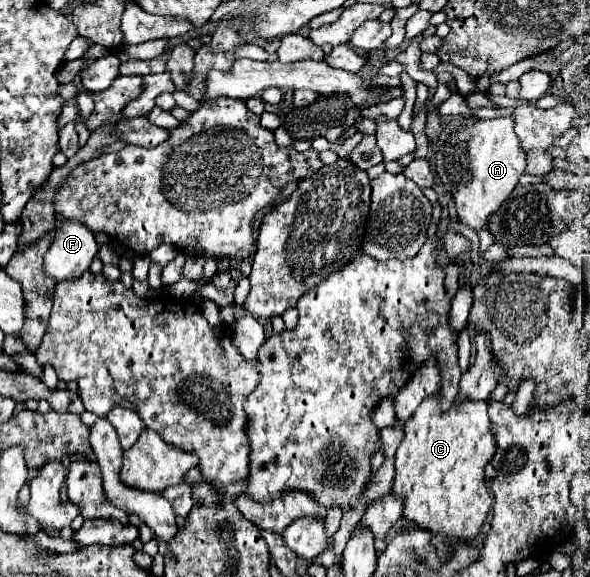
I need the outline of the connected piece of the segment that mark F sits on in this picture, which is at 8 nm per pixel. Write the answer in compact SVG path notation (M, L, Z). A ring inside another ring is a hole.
M78 220L56 222L42 270L54 282L80 278L90 268L98 246L94 234Z

